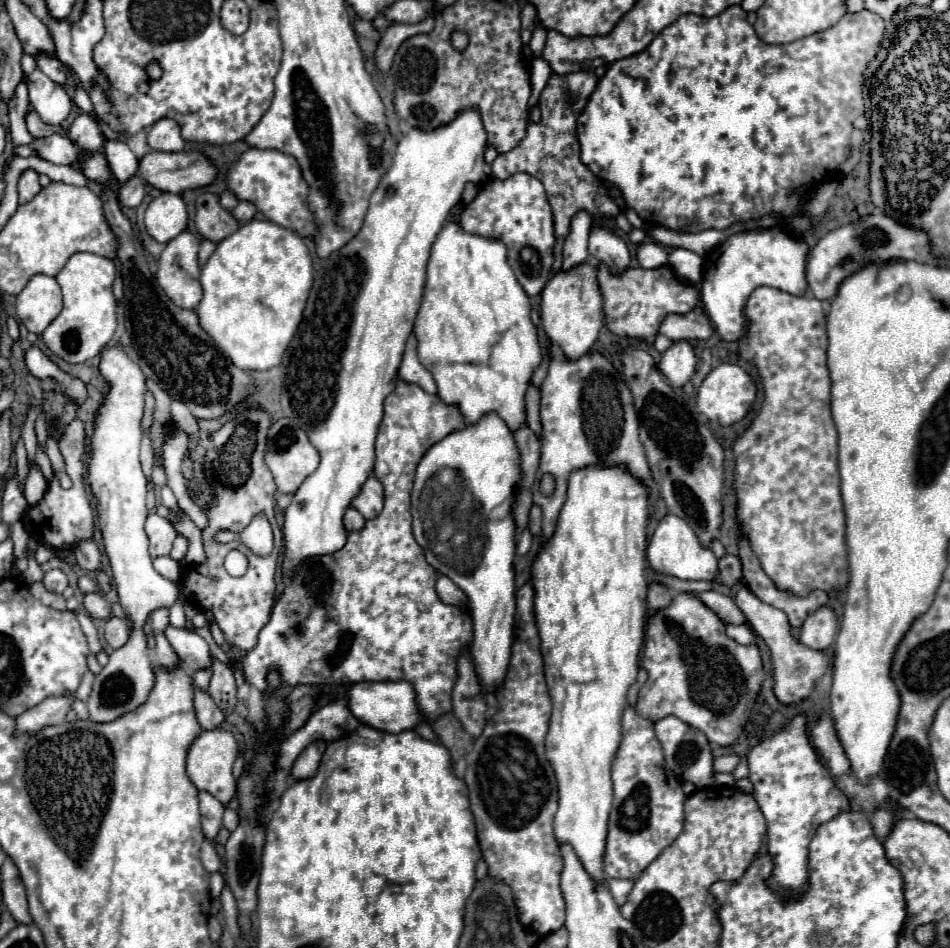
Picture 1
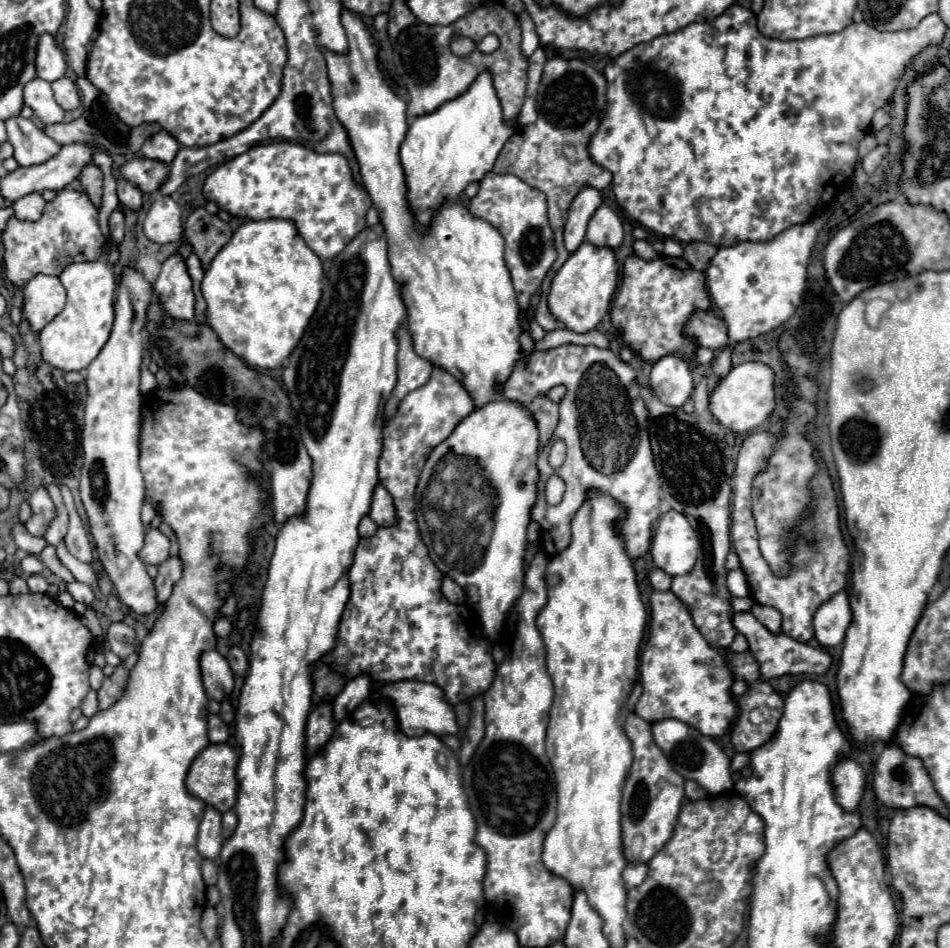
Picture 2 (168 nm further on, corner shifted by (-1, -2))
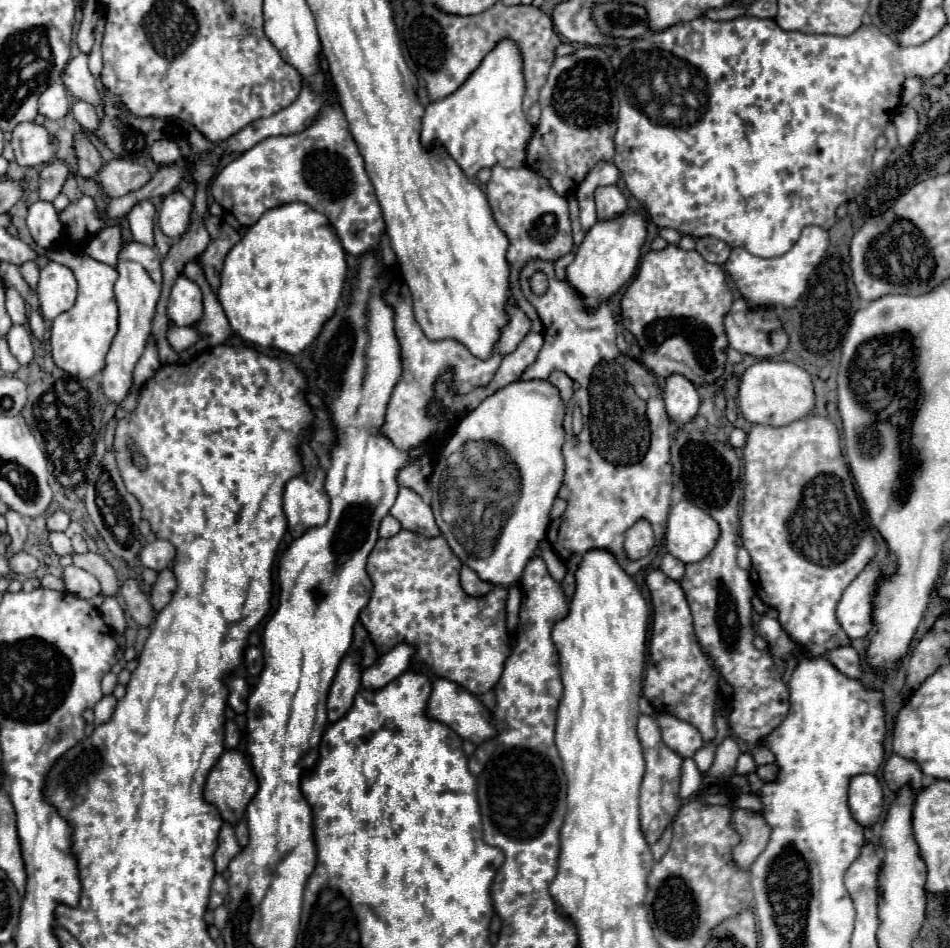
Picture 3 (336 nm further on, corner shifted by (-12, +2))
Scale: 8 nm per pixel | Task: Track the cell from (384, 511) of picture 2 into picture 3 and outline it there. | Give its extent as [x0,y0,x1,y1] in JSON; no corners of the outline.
[390,488,440,538]

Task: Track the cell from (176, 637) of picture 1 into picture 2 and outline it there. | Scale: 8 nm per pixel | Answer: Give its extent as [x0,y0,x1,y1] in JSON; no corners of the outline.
[199,650,233,702]

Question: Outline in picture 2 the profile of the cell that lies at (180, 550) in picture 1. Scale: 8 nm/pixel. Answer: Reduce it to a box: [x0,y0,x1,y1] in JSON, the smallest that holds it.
[155,556,183,604]

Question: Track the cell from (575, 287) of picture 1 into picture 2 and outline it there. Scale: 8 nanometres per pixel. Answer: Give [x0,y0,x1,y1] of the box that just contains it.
[549,242,617,334]

